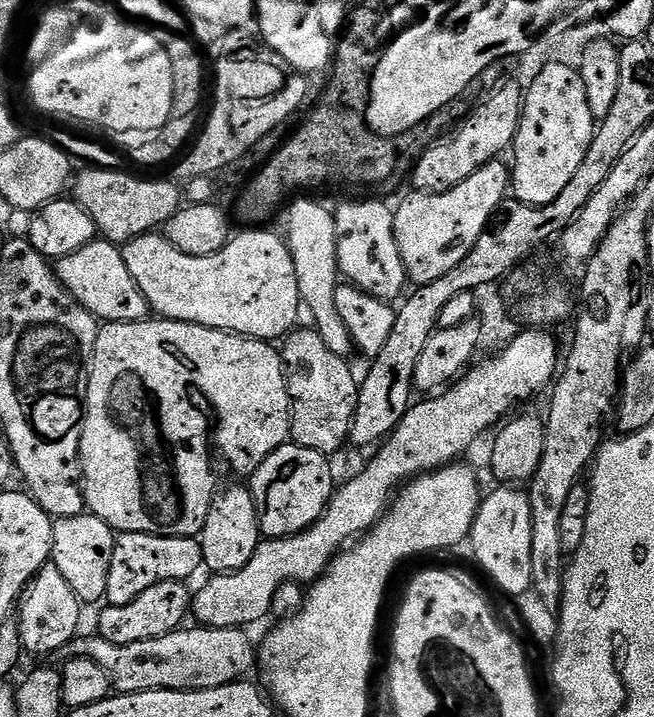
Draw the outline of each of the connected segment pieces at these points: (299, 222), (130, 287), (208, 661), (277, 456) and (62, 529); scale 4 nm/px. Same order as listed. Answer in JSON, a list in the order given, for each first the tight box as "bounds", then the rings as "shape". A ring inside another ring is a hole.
[{"bounds":[286,199,354,358],"shape":[[[293,199],[286,208],[286,243],[294,258],[294,274],[298,274],[300,299],[314,313],[316,333],[320,335],[322,342],[326,342],[326,347],[334,354],[348,358],[353,355],[354,345],[350,338],[350,330],[346,330],[346,322],[342,322],[342,317],[338,314],[338,305],[334,302],[334,294],[342,283],[336,249],[336,218],[331,207],[323,208],[316,200],[299,199]]]},{"bounds":[54,238,149,324],"shape":[[[95,238],[74,253],[57,259],[54,267],[56,277],[62,282],[64,289],[83,308],[90,310],[90,314],[96,317],[97,321],[125,324],[149,319],[148,303],[142,290],[138,290],[138,282],[134,282],[130,270],[126,270],[123,251],[110,241]]]},{"bounds":[62,626,254,693],"shape":[[[181,626],[162,638],[150,638],[150,642],[130,642],[130,646],[118,646],[106,642],[99,634],[91,634],[83,640],[70,641],[62,649],[65,657],[85,656],[98,662],[112,679],[117,693],[145,692],[146,690],[178,690],[197,692],[243,681],[254,668],[254,644],[244,628],[206,628]]]},{"bounds":[250,442,338,540],"shape":[[[289,442],[256,466],[250,476],[250,491],[256,503],[256,516],[260,519],[261,537],[277,540],[299,536],[319,522],[338,484],[332,477],[332,464],[328,460],[331,459],[323,452]]]},{"bounds":[51,514,117,605],"shape":[[[91,514],[59,518],[53,523],[51,563],[62,570],[62,578],[70,582],[70,590],[74,590],[81,605],[99,605],[105,599],[106,578],[110,578],[110,561],[114,558],[116,537],[117,533],[110,525]]]}]

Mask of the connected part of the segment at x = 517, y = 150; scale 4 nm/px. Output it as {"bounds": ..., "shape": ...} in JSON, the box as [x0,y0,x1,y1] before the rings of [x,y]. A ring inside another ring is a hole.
{"bounds":[510,64,598,206],"shape":[[[551,64],[546,66],[546,70],[542,70],[538,74],[538,78],[534,78],[532,84],[527,85],[524,93],[524,117],[520,119],[518,126],[518,134],[514,138],[510,149],[510,192],[519,204],[529,204],[530,206],[546,206],[550,202],[554,202],[554,198],[558,198],[558,194],[562,194],[562,189],[570,183],[570,178],[574,178],[574,174],[578,170],[578,166],[582,166],[582,158],[586,158],[586,150],[590,150],[590,142],[594,138],[598,121],[590,114],[590,106],[586,102],[586,86],[582,86],[582,78],[579,71],[571,64]]]}

